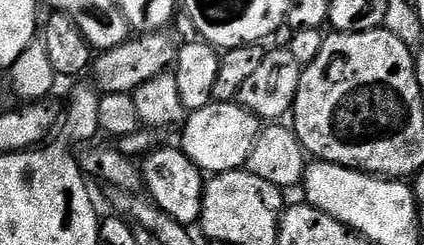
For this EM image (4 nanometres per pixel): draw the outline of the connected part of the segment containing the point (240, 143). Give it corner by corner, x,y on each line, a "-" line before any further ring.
212,100
200,110
188,113
182,127
183,143
181,149
199,170
208,175
224,174
230,170
242,170
247,165
249,154
257,144
261,129
261,120
250,114
238,101
217,102

